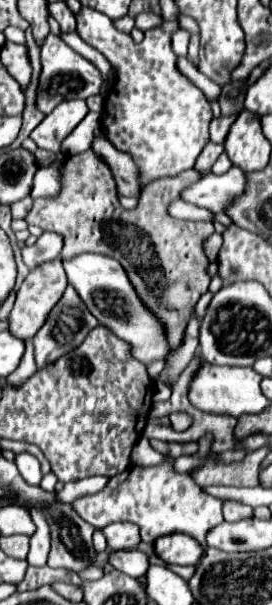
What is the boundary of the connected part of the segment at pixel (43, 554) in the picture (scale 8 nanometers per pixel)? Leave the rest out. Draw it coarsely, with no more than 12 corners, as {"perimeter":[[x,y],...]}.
{"perimeter":[[33,514],[37,530],[31,536],[27,562],[45,566],[49,530],[41,514]]}

